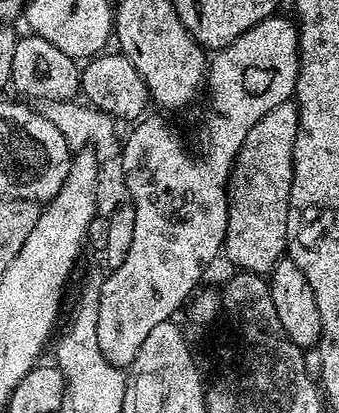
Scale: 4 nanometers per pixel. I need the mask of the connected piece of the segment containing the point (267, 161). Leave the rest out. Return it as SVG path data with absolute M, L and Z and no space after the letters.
M291 101L264 113L234 159L228 184L228 229L224 255L246 273L269 273L286 255L288 209L294 176L298 104Z

